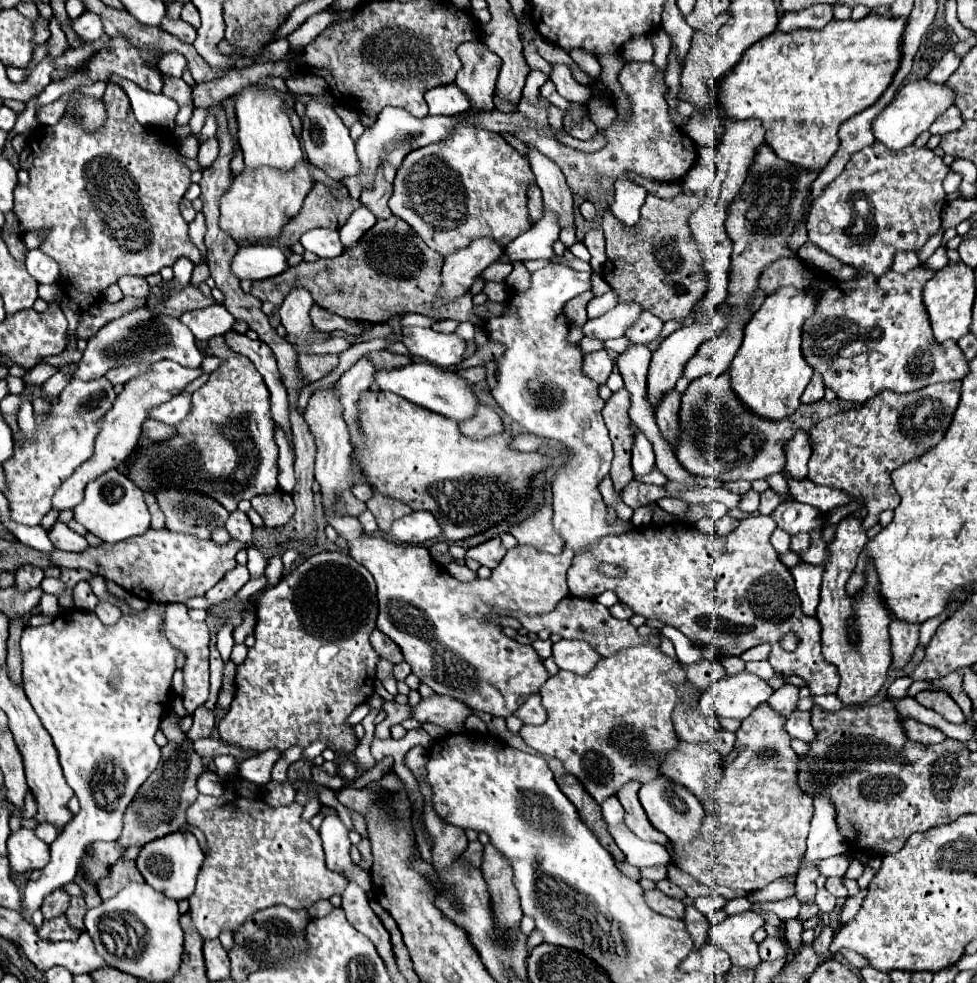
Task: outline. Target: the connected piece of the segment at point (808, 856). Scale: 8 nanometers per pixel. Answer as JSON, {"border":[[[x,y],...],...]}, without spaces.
{"border":[[[814,795],[814,819],[810,825],[808,849],[802,857],[802,865],[818,863],[844,851],[848,851],[848,843],[842,839],[838,827],[834,825],[834,805],[830,797]]]}

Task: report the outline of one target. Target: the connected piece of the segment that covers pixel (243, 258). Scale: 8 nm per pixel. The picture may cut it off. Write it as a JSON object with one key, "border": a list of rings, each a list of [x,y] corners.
{"border":[[[246,245],[240,247],[232,261],[232,271],[240,279],[256,281],[256,277],[276,277],[288,269],[286,255],[280,247]]]}

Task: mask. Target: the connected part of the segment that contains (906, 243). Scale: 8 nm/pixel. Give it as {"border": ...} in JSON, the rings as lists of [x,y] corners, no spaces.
{"border":[[[872,143],[870,147],[854,153],[842,175],[824,189],[818,201],[814,201],[814,209],[810,209],[810,221],[806,221],[808,237],[816,247],[824,249],[842,263],[872,275],[884,275],[886,271],[890,271],[896,253],[918,253],[926,245],[926,241],[940,229],[940,213],[946,203],[942,181],[948,171],[950,167],[944,165],[942,157],[928,147],[916,149],[914,145],[910,145],[902,151],[890,151],[884,145]]]}

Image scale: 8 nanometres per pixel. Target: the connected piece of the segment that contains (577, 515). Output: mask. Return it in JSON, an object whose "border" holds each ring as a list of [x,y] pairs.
{"border":[[[548,265],[532,273],[530,289],[514,291],[516,295],[504,301],[504,307],[506,307],[504,313],[500,317],[486,319],[486,325],[484,325],[488,339],[502,343],[506,347],[504,355],[496,359],[498,371],[496,371],[496,385],[492,389],[492,397],[496,399],[500,409],[504,409],[504,413],[510,415],[528,433],[534,433],[538,437],[558,439],[572,453],[572,459],[564,467],[560,467],[552,483],[552,493],[554,493],[552,523],[554,523],[556,533],[562,537],[564,547],[570,549],[574,555],[588,551],[592,545],[596,545],[606,535],[622,535],[630,531],[630,521],[622,521],[616,517],[612,523],[608,523],[608,507],[598,491],[598,483],[608,475],[610,463],[614,457],[612,441],[608,437],[608,429],[600,415],[604,401],[598,395],[600,385],[582,371],[584,353],[580,345],[572,345],[568,341],[570,325],[564,313],[564,305],[566,301],[584,293],[590,287],[592,287],[592,271],[578,272],[562,267],[562,265]]]}

